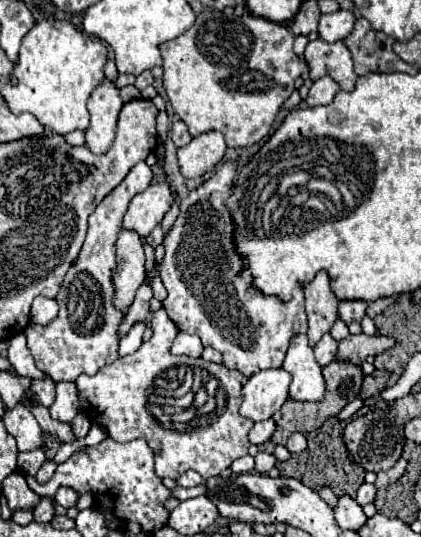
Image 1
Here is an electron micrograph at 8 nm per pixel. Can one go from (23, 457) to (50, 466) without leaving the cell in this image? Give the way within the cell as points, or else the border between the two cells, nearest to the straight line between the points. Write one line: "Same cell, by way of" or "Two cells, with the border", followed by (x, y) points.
Two cells, with the border (35, 477), (36, 473), (38, 473), (38, 471), (40, 470), (40, 467), (42, 467), (42, 465), (47, 460)

